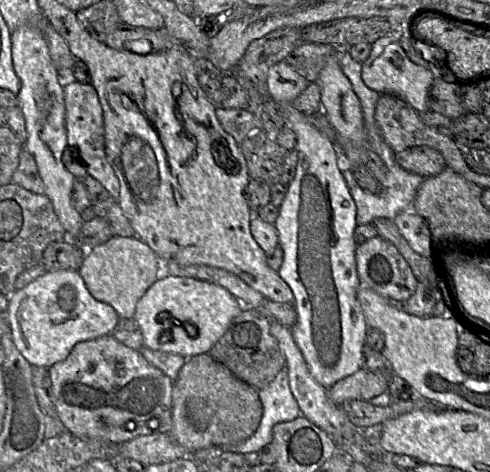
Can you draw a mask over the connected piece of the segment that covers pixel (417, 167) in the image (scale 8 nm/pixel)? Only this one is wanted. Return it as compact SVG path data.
M414 146L397 152L395 160L403 169L423 178L438 175L447 167L441 153L428 146Z

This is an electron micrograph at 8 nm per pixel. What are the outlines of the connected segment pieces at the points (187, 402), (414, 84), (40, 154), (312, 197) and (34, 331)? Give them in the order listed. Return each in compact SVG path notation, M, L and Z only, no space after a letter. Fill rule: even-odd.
M208 353L188 358L172 388L172 422L169 434L194 453L207 447L235 445L250 438L258 429L263 406L256 388L237 378Z
M398 29L393 34L379 38L372 44L368 59L362 63L362 79L366 86L379 94L391 94L408 103L418 113L430 111L428 93L435 74L429 67L413 63L398 41Z
M21 26L11 33L12 62L21 81L18 107L22 111L27 130L24 148L35 159L39 175L44 183L44 194L50 199L54 211L63 226L67 239L76 240L83 225L81 214L73 207L71 192L75 177L65 168L62 154L67 145L65 127L65 101L63 79L56 70L47 41L42 31L35 26Z
M286 61L275 64L268 71L269 99L279 108L286 126L296 134L295 150L298 154L296 174L287 187L287 193L279 207L279 215L274 223L278 234L278 243L283 250L283 262L277 272L289 285L294 295L294 307L297 312L297 322L291 328L294 341L302 352L313 378L320 385L329 389L341 379L362 368L362 352L369 327L357 300L357 292L361 287L361 282L355 259L357 248L354 240L354 230L357 226L355 202L342 173L338 169L335 146L308 121L305 113L292 106L292 101L309 84L309 81L298 74Z
M75 270L47 271L26 287L14 291L9 296L5 316L13 343L20 353L31 365L46 368L65 360L76 343L111 334L120 319L110 304L98 301L90 294L83 278Z

